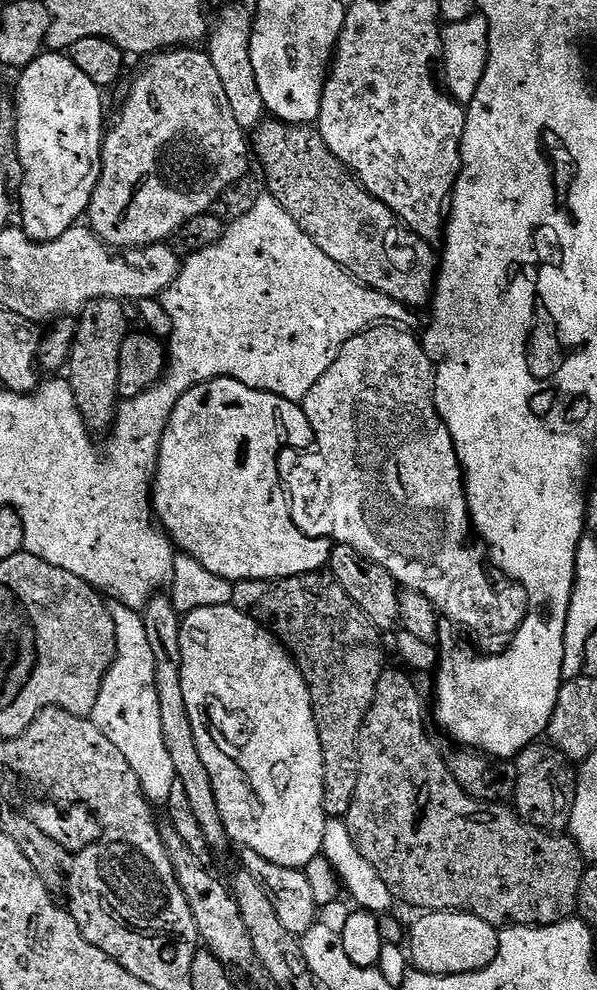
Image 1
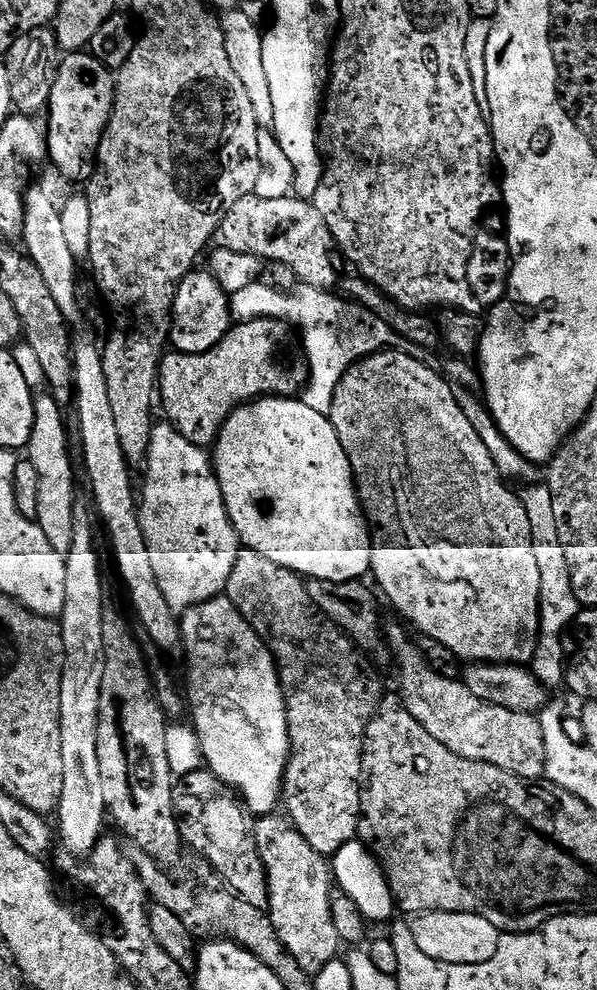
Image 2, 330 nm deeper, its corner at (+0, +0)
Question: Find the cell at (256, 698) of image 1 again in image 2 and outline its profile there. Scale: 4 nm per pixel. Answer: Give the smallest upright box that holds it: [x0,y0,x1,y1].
[179,594,292,817]

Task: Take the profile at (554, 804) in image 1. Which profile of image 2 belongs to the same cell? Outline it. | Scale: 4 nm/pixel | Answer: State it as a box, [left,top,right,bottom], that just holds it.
[386,625,546,781]

